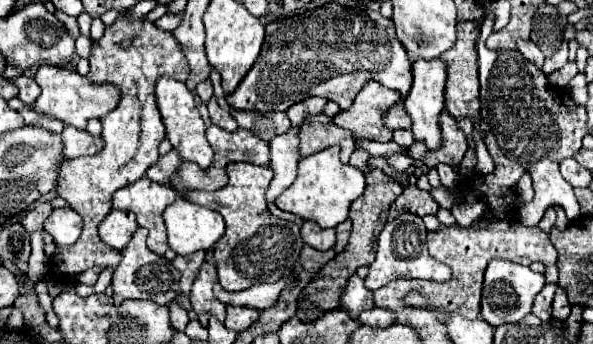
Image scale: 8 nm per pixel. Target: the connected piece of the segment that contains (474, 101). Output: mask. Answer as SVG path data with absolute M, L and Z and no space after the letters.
M458 22L458 40L454 48L440 56L448 64L448 80L446 80L446 110L456 116L468 116L474 124L478 120L480 110L480 84L478 84L478 56L476 56L476 38L480 34L478 22Z

